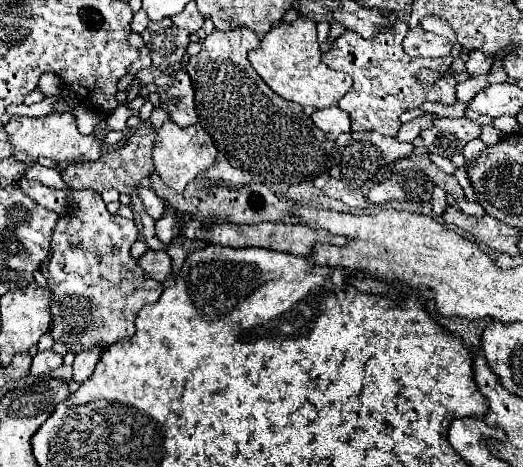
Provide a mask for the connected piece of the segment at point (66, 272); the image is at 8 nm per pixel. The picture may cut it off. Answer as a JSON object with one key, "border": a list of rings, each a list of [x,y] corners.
{"border":[[[19,180],[19,186],[23,194],[29,194],[39,206],[53,210],[57,214],[63,214],[67,210],[69,198],[73,198],[77,210],[75,216],[69,220],[59,218],[57,228],[51,238],[51,250],[47,256],[47,262],[41,266],[41,272],[47,278],[47,288],[51,290],[51,336],[55,342],[63,342],[67,350],[79,352],[79,350],[91,350],[91,346],[99,346],[105,350],[113,342],[127,340],[135,334],[135,316],[145,304],[153,304],[161,292],[163,284],[153,282],[153,278],[147,278],[143,270],[139,270],[137,260],[131,256],[131,246],[139,238],[137,224],[133,220],[125,220],[119,214],[109,214],[105,208],[105,202],[101,200],[101,194],[95,190],[53,190],[43,186],[35,180]]]}

